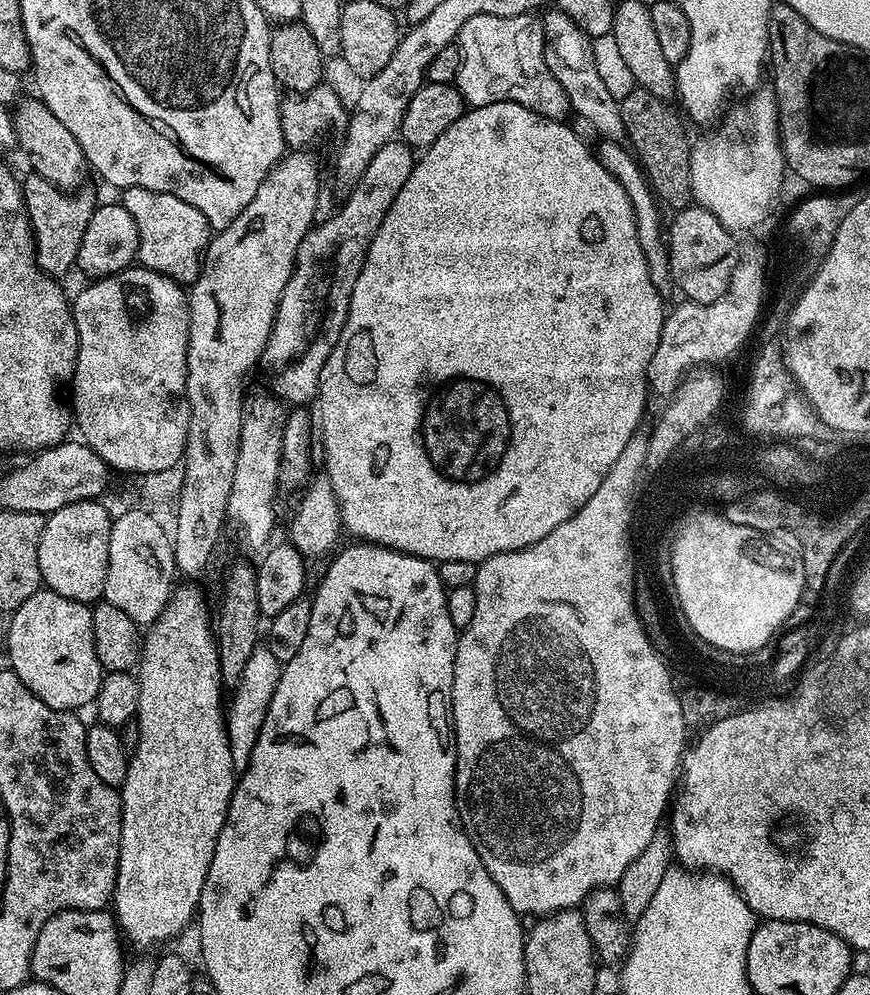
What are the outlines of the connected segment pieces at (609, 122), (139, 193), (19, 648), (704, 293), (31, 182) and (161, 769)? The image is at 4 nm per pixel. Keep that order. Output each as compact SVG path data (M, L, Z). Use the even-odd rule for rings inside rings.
M558 10L545 11L542 16L544 26L544 57L546 66L550 66L550 74L558 78L558 86L568 99L569 109L575 115L581 115L594 124L594 130L605 140L613 140L624 144L628 139L624 123L622 122L622 110L620 101L606 90L601 76L594 62L593 37L587 36L579 26L575 25L566 14Z
M126 188L122 196L124 208L130 210L130 218L134 218L134 226L138 226L139 263L181 286L191 286L200 277L210 239L208 220L202 210L194 210L190 202L182 202L182 198L158 190Z
M41 587L40 591L30 594L22 606L11 613L8 624L8 660L10 670L22 678L26 690L30 690L46 706L63 712L76 712L93 703L105 678L105 670L98 662L94 650L94 630L92 629L92 608L74 598L62 598L62 594Z
M699 206L681 208L675 213L672 225L666 228L668 249L668 273L672 275L675 291L681 292L685 301L693 304L718 302L726 294L732 281L742 252L736 249L737 237L710 214L710 210Z
M35 174L23 177L22 191L28 221L32 224L32 235L36 237L38 266L50 277L64 278L68 271L76 268L78 246L82 246L82 234L86 234L86 226L90 226L90 218L98 206L98 200L90 193L84 192L85 190L75 194L63 192L62 189L46 182L46 178Z
M177 587L142 640L135 719L140 741L130 753L128 773L119 789L122 830L110 908L123 939L136 948L152 948L174 939L191 920L193 923L200 907L202 886L238 779L230 758L226 704L220 701L220 691L214 620L208 617L208 604L198 589Z

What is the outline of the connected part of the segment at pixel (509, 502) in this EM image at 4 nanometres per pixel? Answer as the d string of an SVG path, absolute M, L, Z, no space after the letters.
M494 102L481 108L469 107L464 115L432 145L423 149L424 156L415 161L410 178L406 178L406 186L398 190L398 198L394 198L394 206L386 210L386 218L382 218L382 226L378 226L378 234L370 242L370 250L364 259L362 270L358 274L358 282L354 282L354 294L350 294L350 310L346 314L346 322L342 326L342 334L330 350L330 358L326 358L326 366L322 366L320 375L320 420L318 416L318 440L324 443L323 475L327 476L330 486L340 503L340 523L345 533L352 535L360 542L381 544L384 548L392 548L395 552L405 552L423 560L433 562L470 562L477 566L494 554L522 550L534 542L542 542L554 526L562 526L566 518L573 516L590 498L594 498L594 490L602 486L602 478L610 474L610 466L618 462L618 454L622 454L622 446L630 442L630 438L641 427L640 419L644 416L644 407L650 401L648 386L648 367L650 358L654 358L654 350L658 350L658 338L662 334L666 307L662 294L650 282L650 270L646 254L642 252L642 242L638 242L638 230L634 222L634 210L630 206L630 198L626 198L626 190L618 186L618 178L598 162L595 151L587 148L578 140L571 126L564 120L551 120L530 111L526 106L514 102Z

